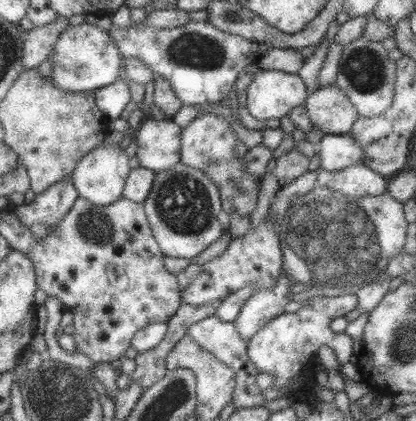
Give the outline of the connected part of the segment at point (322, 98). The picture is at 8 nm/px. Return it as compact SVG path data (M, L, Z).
M334 85L322 86L306 96L304 111L314 130L321 134L344 135L359 118L346 94Z

